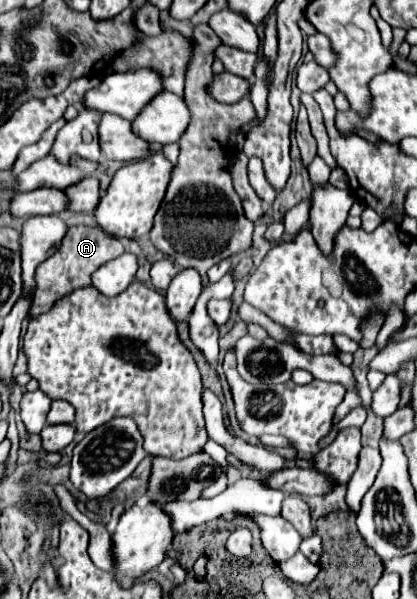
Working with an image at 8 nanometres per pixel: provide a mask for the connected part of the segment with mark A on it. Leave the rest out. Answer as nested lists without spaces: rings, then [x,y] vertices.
[[[69,226],[67,228],[67,234],[63,236],[61,240],[61,246],[45,260],[37,266],[37,272],[35,272],[35,280],[37,280],[37,290],[35,290],[35,298],[31,302],[31,308],[29,308],[29,316],[39,316],[39,314],[45,314],[53,308],[53,304],[71,294],[73,290],[77,288],[85,288],[89,286],[89,280],[91,280],[91,274],[103,266],[105,262],[121,256],[125,250],[123,250],[123,244],[117,240],[117,238],[111,238],[111,236],[105,236],[99,228],[95,226]]]

